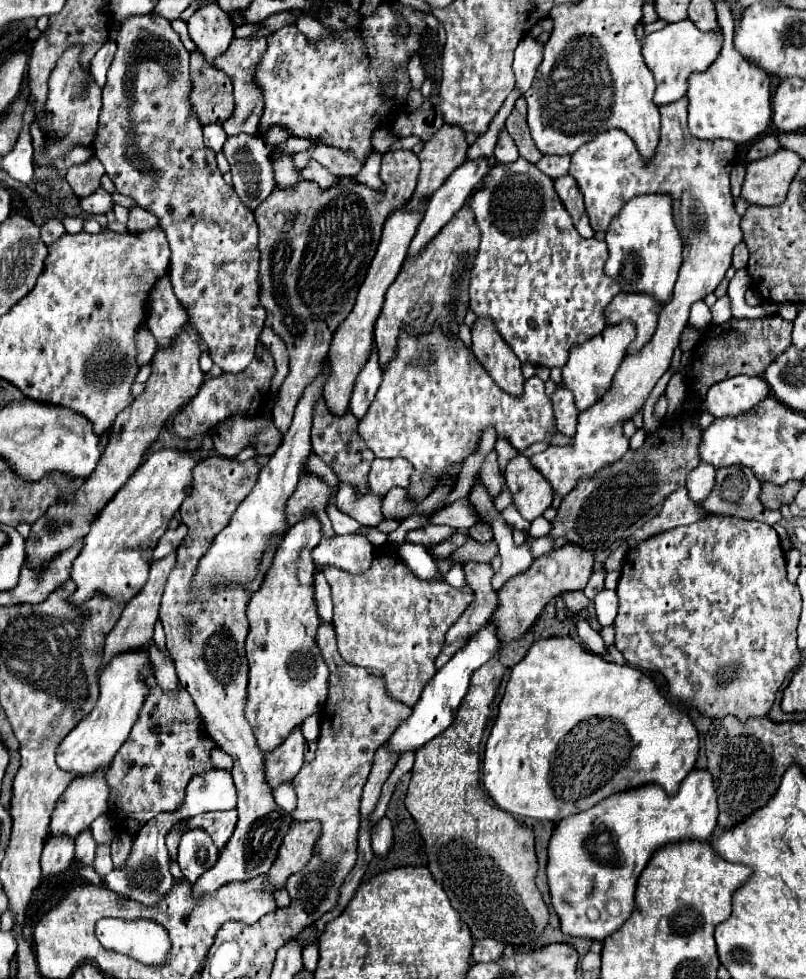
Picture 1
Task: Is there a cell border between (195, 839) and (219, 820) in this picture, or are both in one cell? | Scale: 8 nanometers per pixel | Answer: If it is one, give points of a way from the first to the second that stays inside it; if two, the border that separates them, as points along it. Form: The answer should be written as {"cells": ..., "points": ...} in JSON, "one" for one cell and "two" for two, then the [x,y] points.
{"cells":"two","points":[[184,830],[200,828],[206,831],[206,833],[212,836],[213,842],[216,844],[217,850],[219,850]]}

